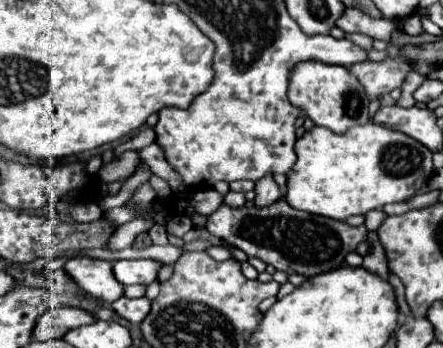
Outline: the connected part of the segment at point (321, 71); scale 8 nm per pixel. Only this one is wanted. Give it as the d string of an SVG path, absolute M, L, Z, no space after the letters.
M302 61L290 71L288 79L288 97L290 103L300 107L306 117L316 125L328 127L334 133L344 133L352 125L368 123L368 95L356 77L340 65L328 65L322 61Z

